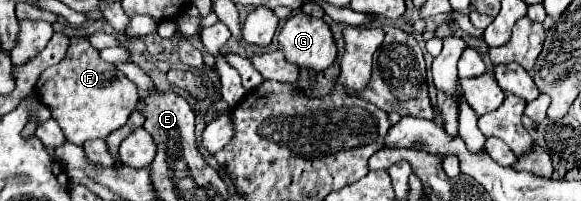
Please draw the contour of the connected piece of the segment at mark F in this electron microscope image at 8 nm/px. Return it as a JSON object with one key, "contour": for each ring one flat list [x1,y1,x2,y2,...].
{"contour":[[74,36,62,64,46,68,38,82,36,94,60,124,68,142,82,146,86,140,106,138,110,132,126,124,130,112,138,106,136,84,130,82,112,64,104,62,86,38]]}

